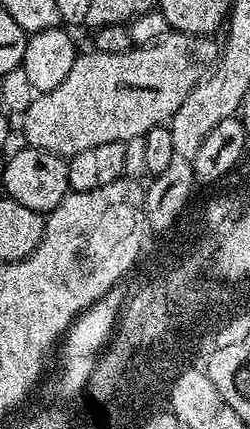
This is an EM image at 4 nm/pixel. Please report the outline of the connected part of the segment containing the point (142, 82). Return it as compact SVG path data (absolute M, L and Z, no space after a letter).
M171 32L150 46L132 48L123 54L79 53L72 64L72 72L64 76L55 90L39 93L32 100L25 114L21 115L22 130L26 133L27 147L35 150L47 150L53 154L73 156L96 144L109 142L126 143L133 137L140 137L153 126L169 123L169 120L184 102L184 96L213 67L220 46L206 36Z

